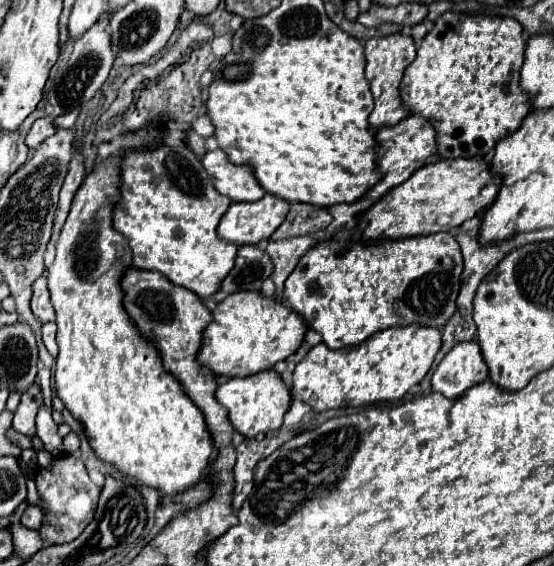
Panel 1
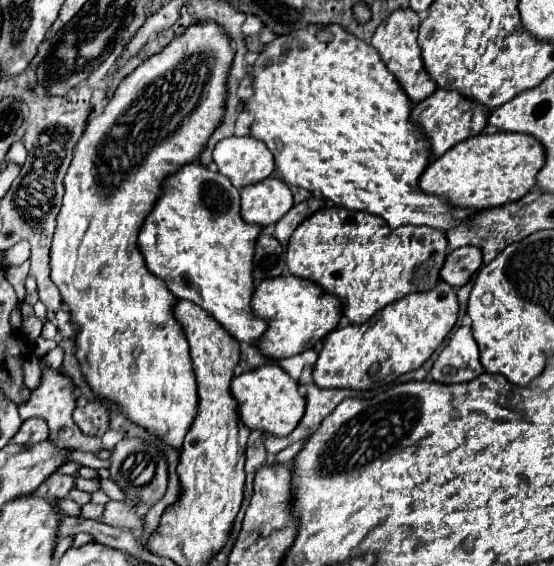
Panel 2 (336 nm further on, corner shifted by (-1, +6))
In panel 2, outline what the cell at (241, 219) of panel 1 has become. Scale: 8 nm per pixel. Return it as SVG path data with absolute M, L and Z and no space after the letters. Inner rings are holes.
M267 177L241 189L241 217L261 227L277 223L293 207L293 195L285 181Z

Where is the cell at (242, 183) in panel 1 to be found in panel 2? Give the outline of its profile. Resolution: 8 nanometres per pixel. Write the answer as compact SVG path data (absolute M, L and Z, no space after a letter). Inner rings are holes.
M227 137L219 141L213 151L213 161L219 173L239 189L263 181L275 169L271 151L255 137Z

